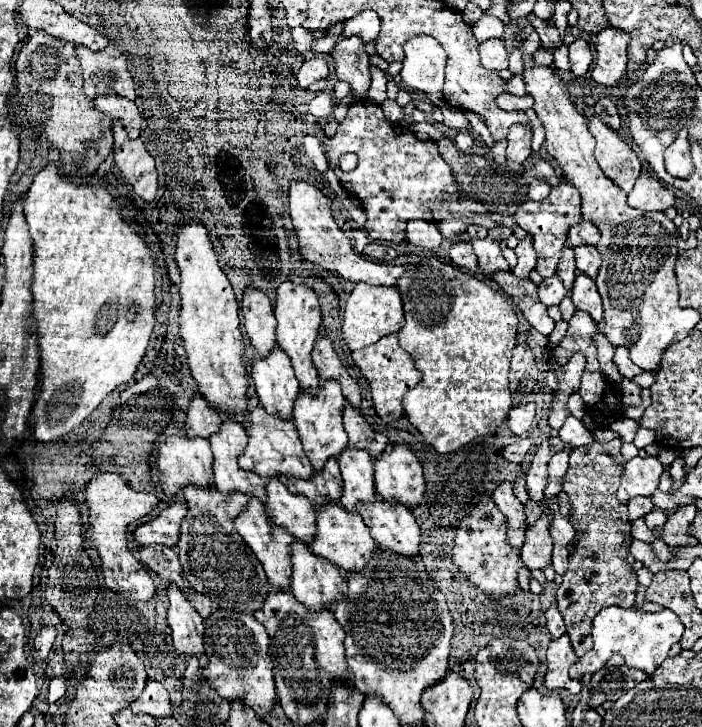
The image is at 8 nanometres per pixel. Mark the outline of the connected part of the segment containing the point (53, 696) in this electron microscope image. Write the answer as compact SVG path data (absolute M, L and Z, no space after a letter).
M52 678L52 682L50 682L50 692L48 692L47 696L48 704L54 704L60 700L64 692L66 692L66 680L64 680L64 678Z

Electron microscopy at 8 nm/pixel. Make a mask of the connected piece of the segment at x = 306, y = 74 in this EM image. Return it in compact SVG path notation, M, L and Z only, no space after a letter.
M316 56L316 58L310 58L304 62L304 66L300 67L296 79L298 85L304 89L308 88L312 82L322 80L326 76L328 76L328 62L322 56Z

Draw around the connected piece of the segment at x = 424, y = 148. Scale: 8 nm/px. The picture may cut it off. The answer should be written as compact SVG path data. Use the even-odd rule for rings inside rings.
M369 100L354 102L346 118L340 122L338 132L332 138L324 138L322 142L326 158L342 186L352 196L360 198L362 210L366 212L366 232L372 240L392 244L404 242L406 224L410 220L442 222L446 218L488 214L480 202L474 202L456 184L450 166L442 160L434 142L422 142L410 134L410 130L394 134L392 124L384 117L380 105ZM346 152L354 152L358 156L358 166L354 172L342 172L338 168L338 158Z

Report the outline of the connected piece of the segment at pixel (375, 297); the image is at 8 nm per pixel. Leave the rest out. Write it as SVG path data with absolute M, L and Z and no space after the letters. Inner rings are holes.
M368 284L354 286L354 290L350 292L350 298L346 302L344 318L342 318L342 336L344 336L344 342L348 344L350 350L366 348L374 342L378 342L382 336L400 332L402 326L404 326L404 312L402 312L400 294L396 288L368 286Z

